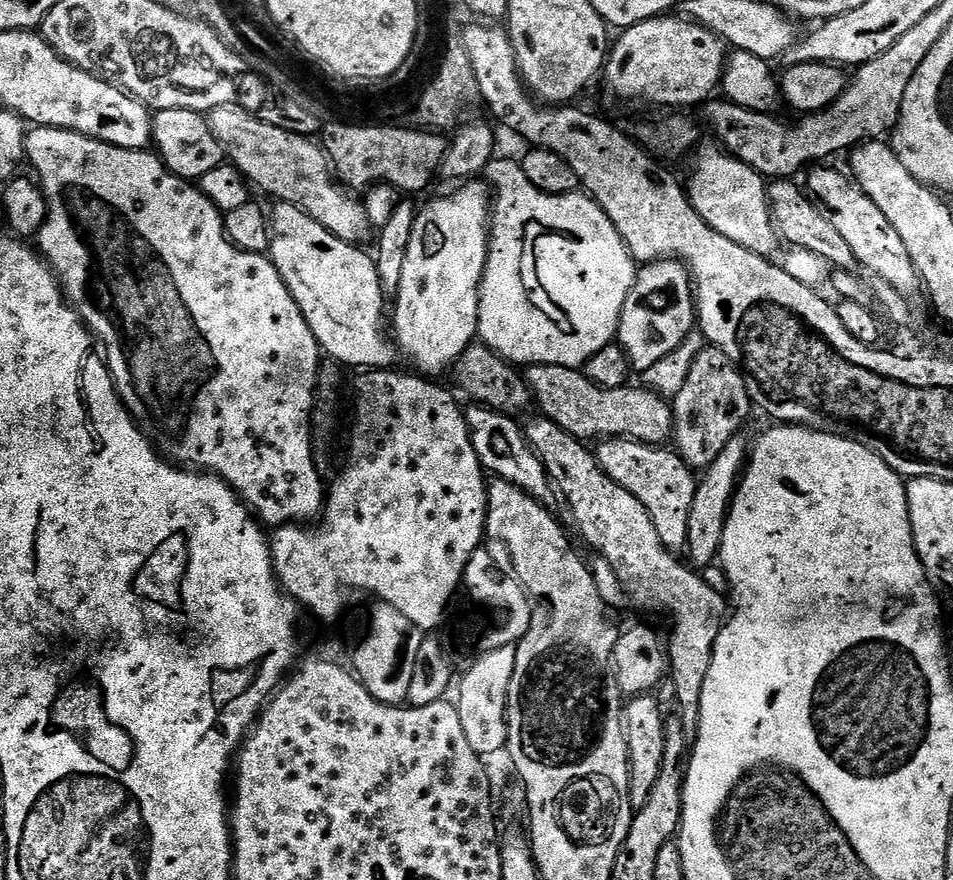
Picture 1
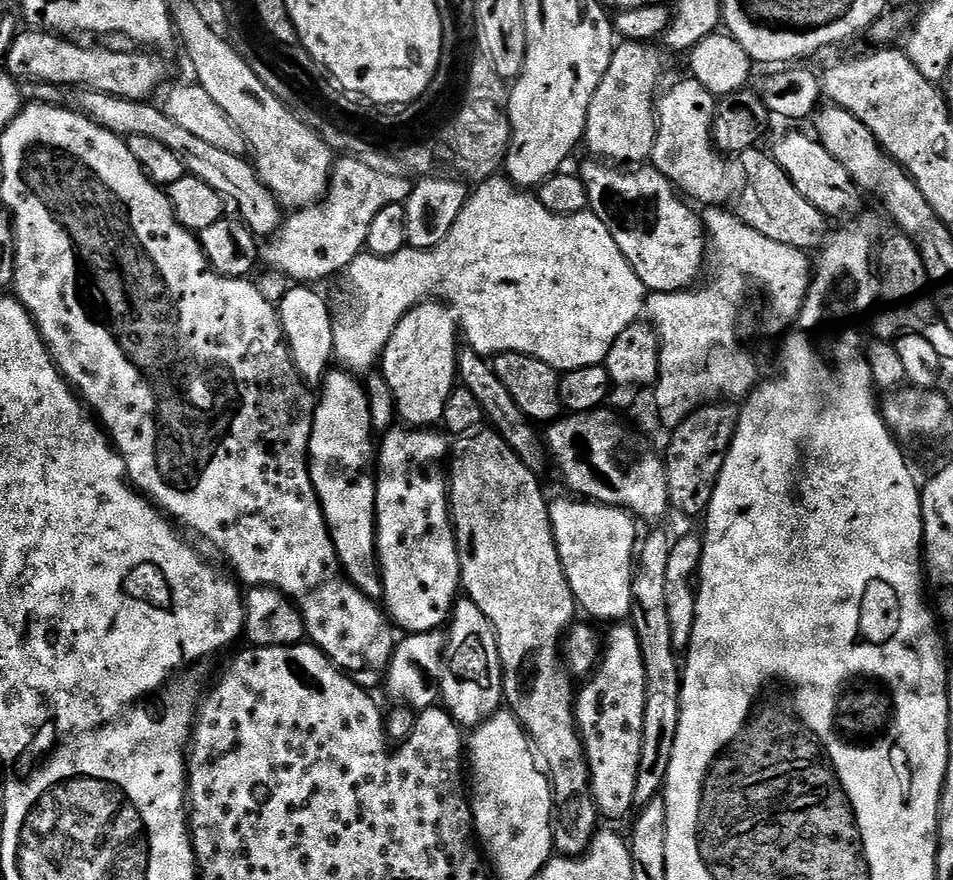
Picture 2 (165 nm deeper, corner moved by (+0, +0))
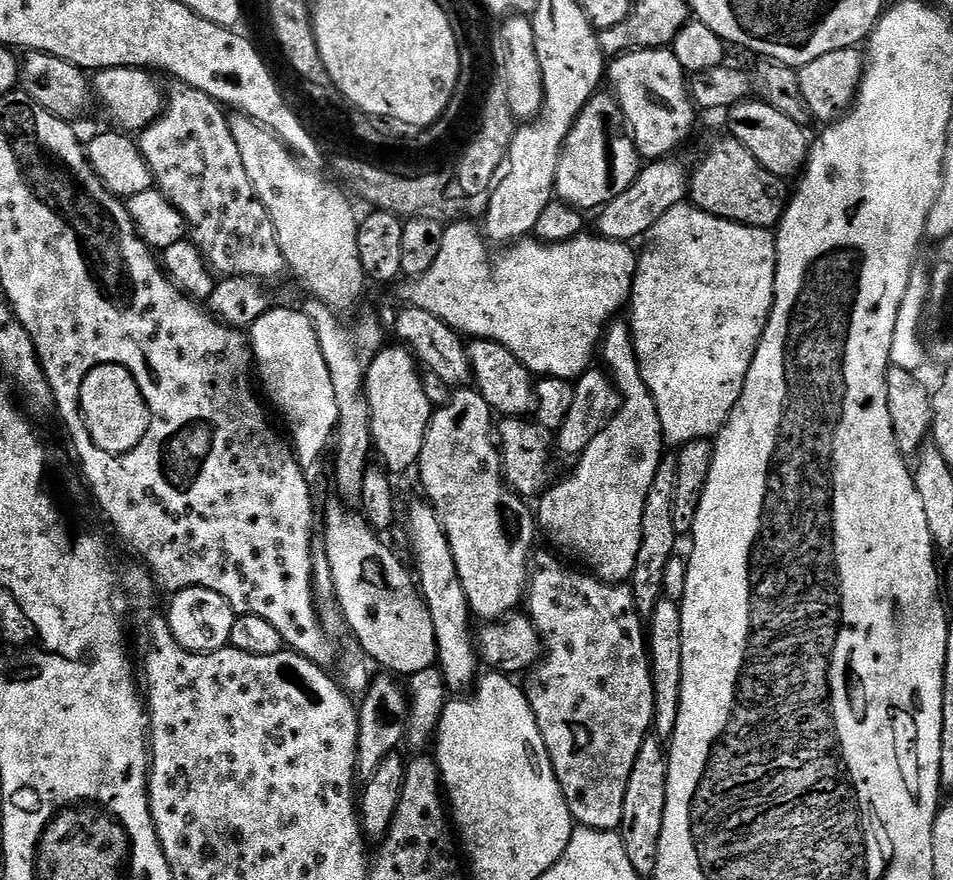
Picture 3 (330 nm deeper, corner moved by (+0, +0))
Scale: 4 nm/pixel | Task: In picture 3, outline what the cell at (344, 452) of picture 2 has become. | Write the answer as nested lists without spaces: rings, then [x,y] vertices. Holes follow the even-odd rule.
[[[332,506],[326,512],[327,528],[322,550],[330,561],[335,593],[338,594],[338,602],[342,606],[351,635],[359,642],[360,648],[367,653],[371,661],[377,661],[386,667],[383,669],[398,676],[425,673],[422,671],[428,667],[431,669],[437,661],[437,636],[434,634],[434,622],[429,608],[425,605],[409,567],[407,570],[399,558],[381,541],[381,535],[368,525],[361,513],[340,506]]]

